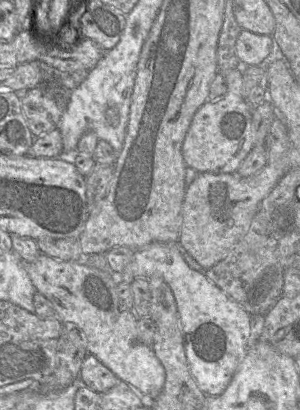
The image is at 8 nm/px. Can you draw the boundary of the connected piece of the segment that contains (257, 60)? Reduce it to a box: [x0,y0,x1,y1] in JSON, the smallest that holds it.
[235,29,273,66]

